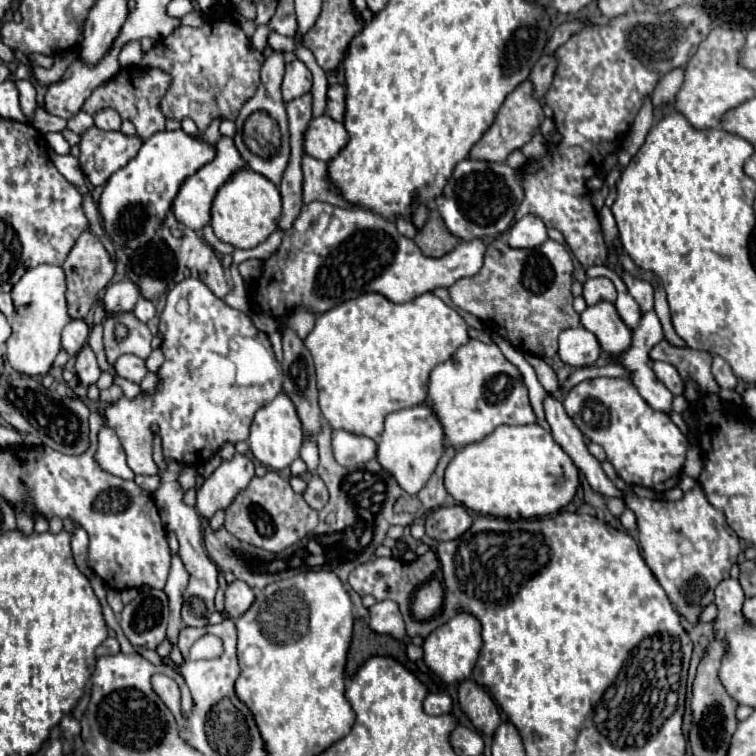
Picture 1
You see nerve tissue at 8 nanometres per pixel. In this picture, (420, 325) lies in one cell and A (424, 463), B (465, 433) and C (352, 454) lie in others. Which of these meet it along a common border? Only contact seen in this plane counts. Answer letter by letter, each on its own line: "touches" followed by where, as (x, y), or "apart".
A: touches (390, 413)
B: touches (436, 365)
C: touches (355, 433)

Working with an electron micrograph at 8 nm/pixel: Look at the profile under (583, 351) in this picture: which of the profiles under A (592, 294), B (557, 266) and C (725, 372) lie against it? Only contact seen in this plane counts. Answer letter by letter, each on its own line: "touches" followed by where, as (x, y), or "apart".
A: apart
B: touches (560, 333)
C: apart

